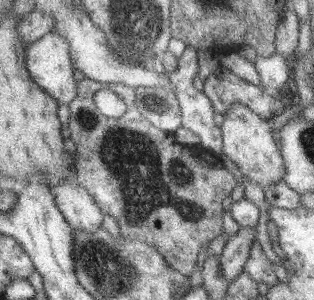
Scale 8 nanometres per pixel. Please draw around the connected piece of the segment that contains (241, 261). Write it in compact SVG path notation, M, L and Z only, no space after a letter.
M242 226L238 234L228 238L224 252L222 252L222 268L230 282L240 278L246 272L246 264L250 260L250 248L256 238L254 226Z

